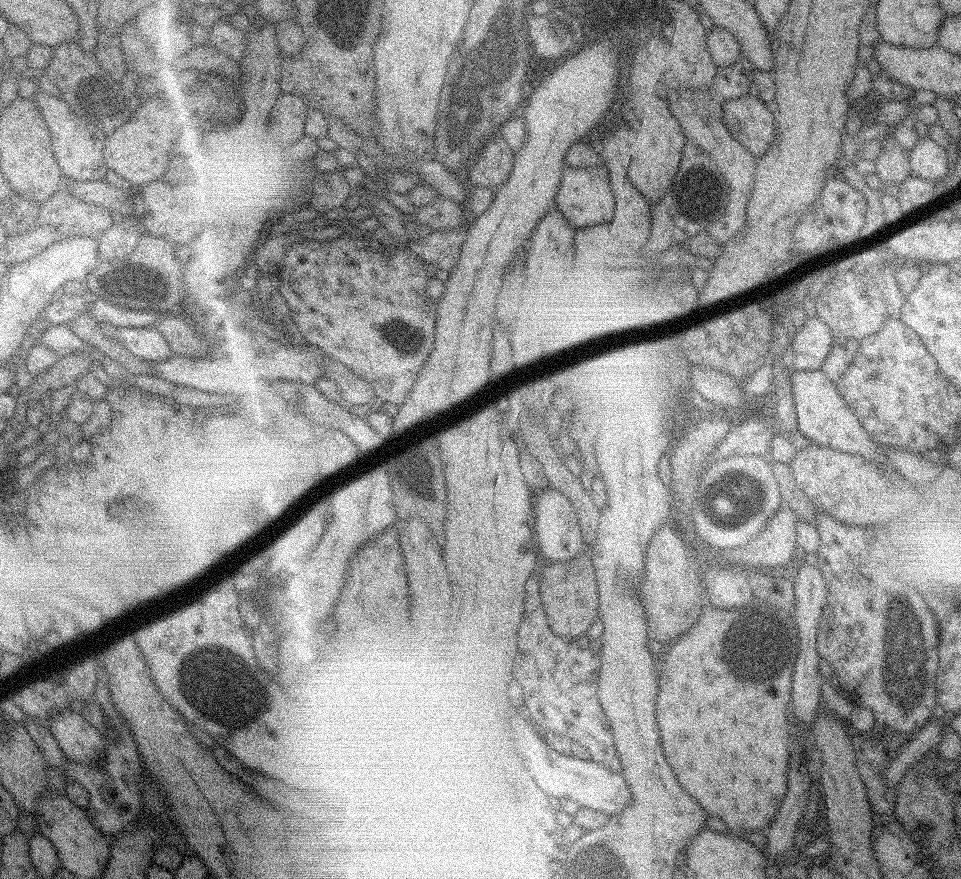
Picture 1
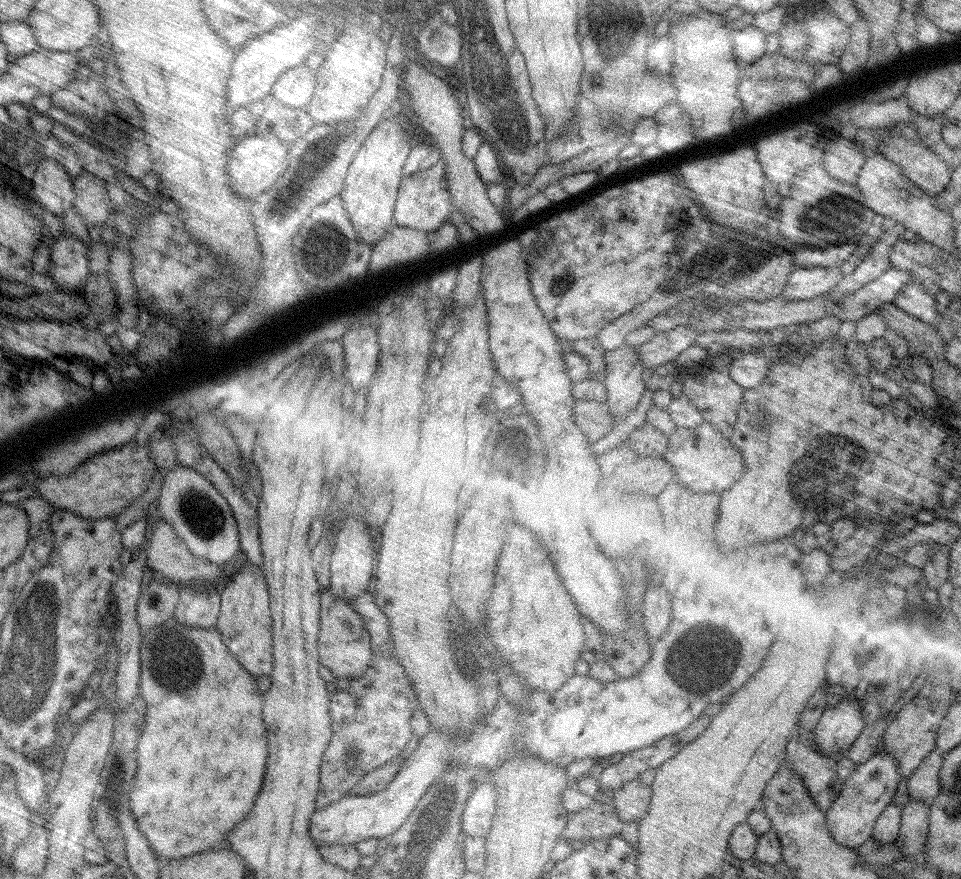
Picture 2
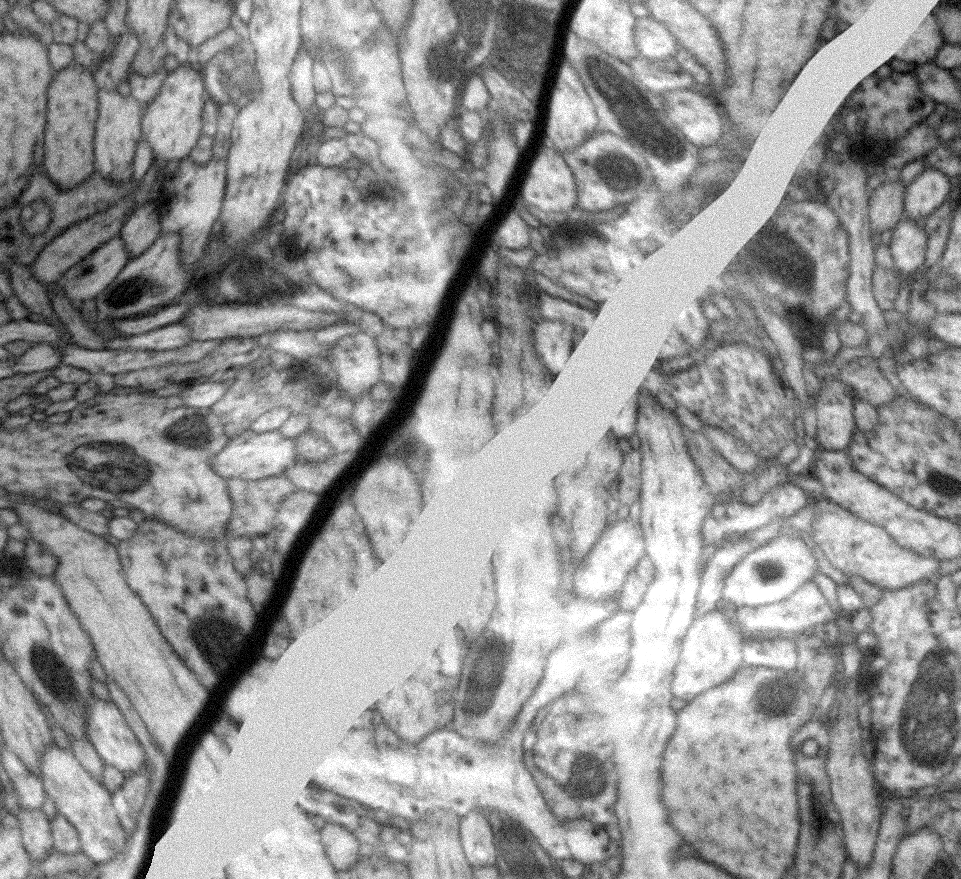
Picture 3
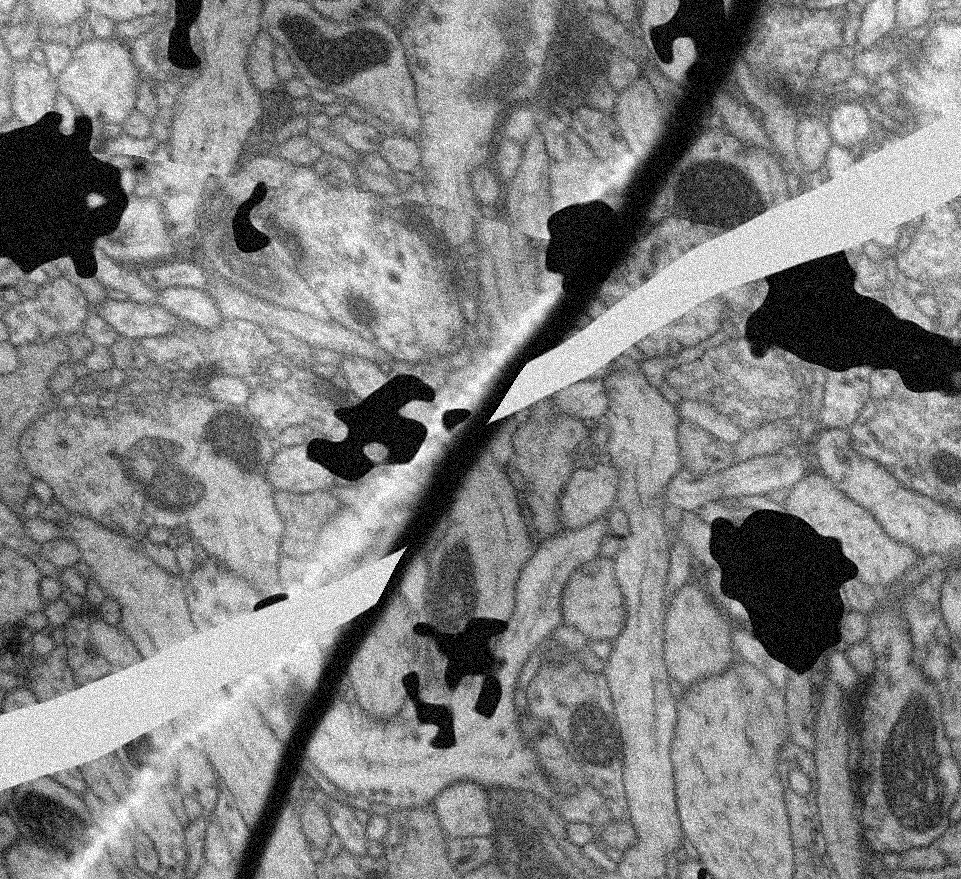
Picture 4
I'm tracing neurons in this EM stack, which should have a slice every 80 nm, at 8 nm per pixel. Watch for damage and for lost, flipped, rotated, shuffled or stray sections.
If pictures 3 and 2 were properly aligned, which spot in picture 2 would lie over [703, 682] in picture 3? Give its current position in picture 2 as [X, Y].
[244, 658]

